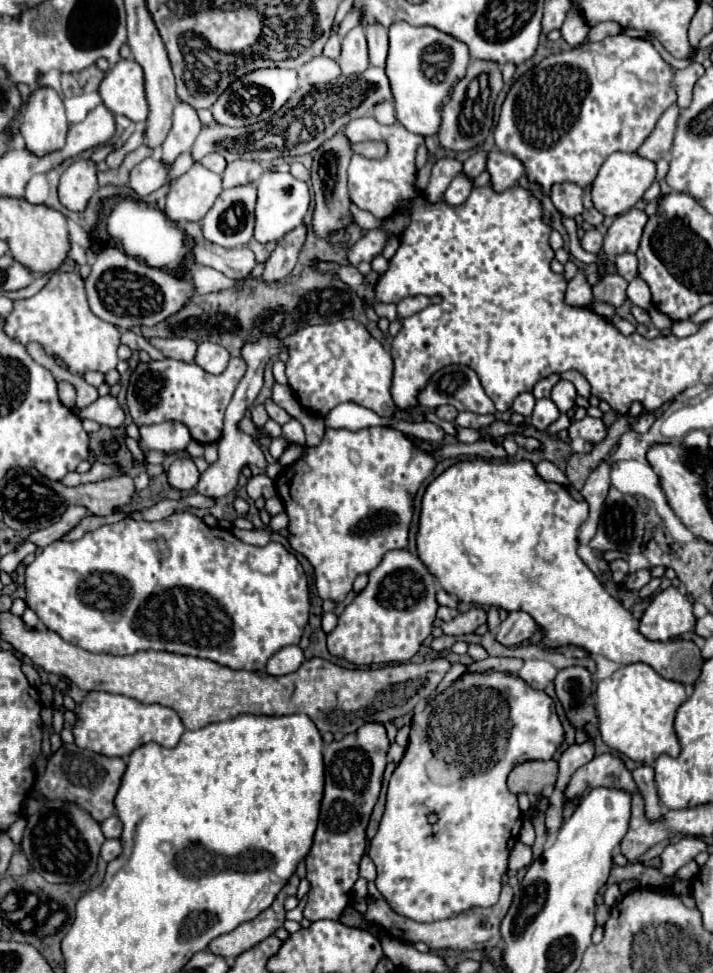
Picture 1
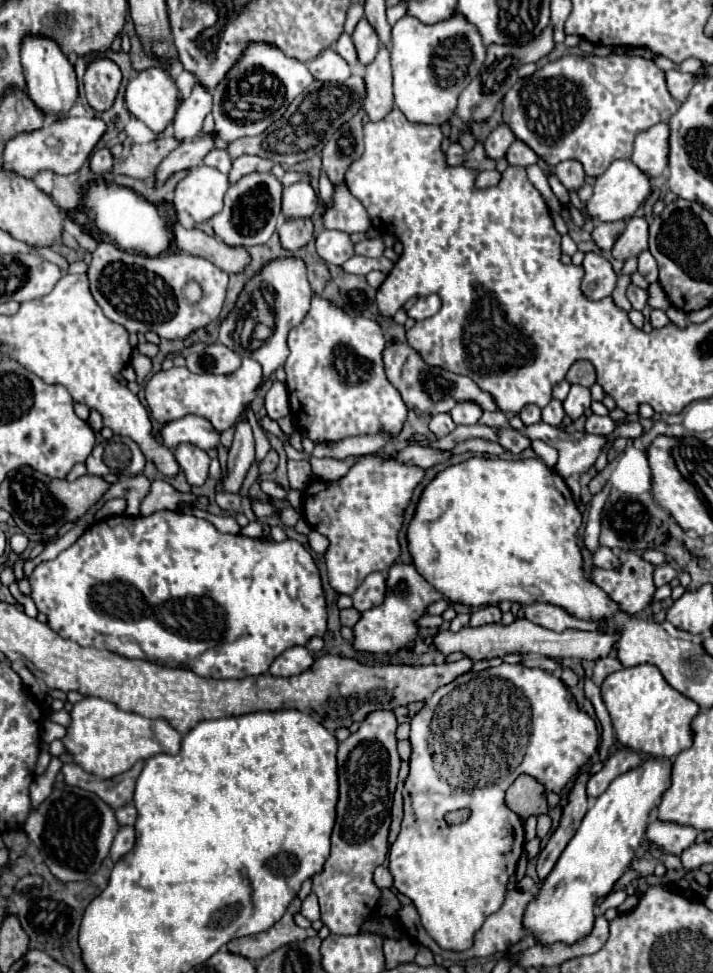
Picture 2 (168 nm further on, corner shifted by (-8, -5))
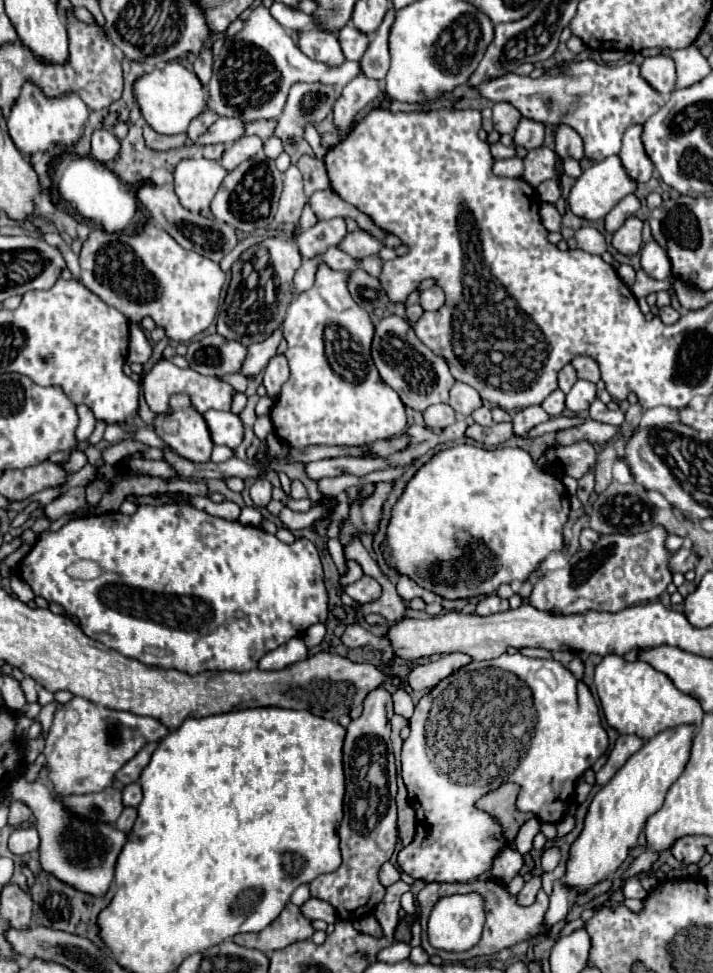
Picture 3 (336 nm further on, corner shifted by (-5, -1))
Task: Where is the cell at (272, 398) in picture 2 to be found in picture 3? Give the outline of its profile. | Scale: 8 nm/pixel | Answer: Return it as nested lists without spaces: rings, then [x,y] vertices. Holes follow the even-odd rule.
[[[274,355],[266,369],[264,369],[264,385],[268,389],[268,395],[272,399],[278,397],[282,385],[288,381],[288,375],[290,375],[290,369],[288,369],[288,363],[286,363],[286,357],[284,355]]]

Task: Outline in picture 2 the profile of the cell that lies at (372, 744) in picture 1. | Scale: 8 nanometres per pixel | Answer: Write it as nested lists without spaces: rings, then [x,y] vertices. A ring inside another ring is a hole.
[[[373,711],[359,729],[339,743],[337,765],[339,765],[339,801],[337,821],[331,835],[331,853],[323,865],[323,871],[313,877],[313,893],[319,897],[321,921],[335,935],[355,935],[361,923],[375,911],[381,891],[373,883],[373,871],[387,857],[387,833],[391,823],[391,805],[397,785],[397,771],[401,765],[395,739],[397,721],[391,711]]]

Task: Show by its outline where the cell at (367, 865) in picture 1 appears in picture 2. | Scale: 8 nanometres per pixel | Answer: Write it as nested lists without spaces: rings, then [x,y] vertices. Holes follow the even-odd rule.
[[[377,867],[375,869],[375,877],[373,877],[373,881],[375,881],[375,885],[379,887],[379,889],[383,889],[383,887],[391,887],[391,883],[393,883],[393,877],[391,877],[391,873],[387,871],[387,867]]]

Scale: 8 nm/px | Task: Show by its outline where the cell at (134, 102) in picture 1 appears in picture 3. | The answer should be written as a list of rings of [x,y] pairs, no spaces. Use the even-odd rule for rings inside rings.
[[[170,61],[162,69],[154,69],[148,75],[142,75],[134,83],[134,95],[142,109],[142,117],[156,133],[186,133],[192,119],[196,119],[206,109],[206,89],[200,79],[180,61]]]

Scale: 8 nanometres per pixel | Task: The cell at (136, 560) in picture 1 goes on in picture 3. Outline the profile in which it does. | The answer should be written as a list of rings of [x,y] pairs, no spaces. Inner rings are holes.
[[[180,503],[162,505],[162,507],[140,505],[134,515],[100,513],[100,515],[90,515],[90,517],[84,517],[84,519],[74,519],[58,531],[46,529],[46,531],[40,533],[38,541],[28,551],[28,555],[18,563],[16,575],[32,587],[34,595],[44,597],[46,601],[60,603],[66,609],[68,615],[76,615],[80,619],[80,627],[84,629],[84,633],[90,639],[100,641],[102,645],[122,653],[124,657],[138,659],[140,663],[154,665],[154,657],[156,657],[158,667],[180,669],[180,671],[184,669],[190,675],[196,675],[196,673],[204,671],[250,671],[250,669],[256,669],[260,657],[264,657],[268,651],[280,647],[282,643],[290,641],[296,635],[298,637],[304,635],[304,631],[310,625],[324,623],[326,617],[328,617],[328,593],[326,593],[326,585],[324,585],[324,571],[322,571],[322,563],[320,563],[320,553],[318,553],[318,549],[312,541],[296,539],[292,545],[286,545],[276,535],[270,535],[270,533],[262,531],[260,527],[242,525],[238,521],[226,521],[226,519],[220,519],[220,517],[212,517],[206,511],[200,511],[192,505],[180,505]],[[80,559],[96,561],[102,569],[102,575],[96,577],[96,579],[90,579],[90,581],[72,579],[66,573],[66,567],[74,561],[80,561]]]

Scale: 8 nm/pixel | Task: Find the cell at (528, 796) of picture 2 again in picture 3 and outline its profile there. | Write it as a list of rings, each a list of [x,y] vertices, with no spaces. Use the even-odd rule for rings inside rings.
[[[504,783],[500,785],[496,791],[490,791],[488,795],[484,795],[476,807],[490,813],[492,817],[498,819],[498,823],[502,825],[502,835],[506,837],[508,843],[514,841],[518,829],[522,827],[524,821],[532,819],[532,813],[520,813],[516,809],[516,797],[518,797],[520,787],[514,783]]]

